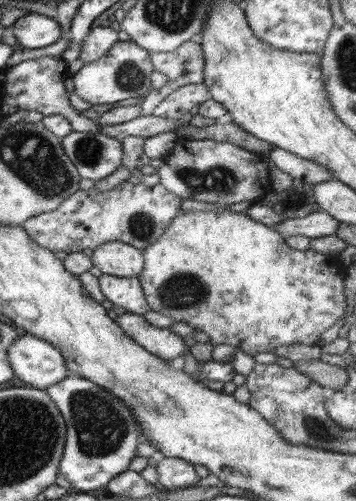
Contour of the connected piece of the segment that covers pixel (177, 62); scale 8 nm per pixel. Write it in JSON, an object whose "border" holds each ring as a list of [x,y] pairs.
{"border":[[[187,40],[172,52],[149,53],[154,70],[168,76],[167,83],[160,89],[151,89],[141,103],[141,116],[148,116],[171,92],[187,84],[205,82],[205,56],[201,44]]]}

